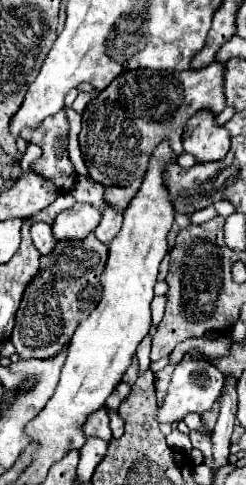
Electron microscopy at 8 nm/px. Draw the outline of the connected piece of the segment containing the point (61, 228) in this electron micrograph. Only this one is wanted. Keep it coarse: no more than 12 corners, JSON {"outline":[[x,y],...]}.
{"outline":[[74,204],[58,214],[58,240],[82,240],[100,222],[92,204]]}

